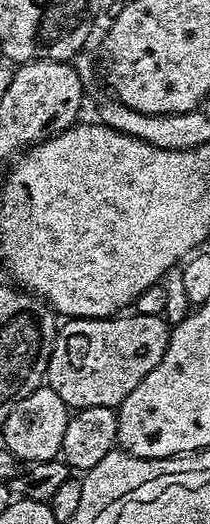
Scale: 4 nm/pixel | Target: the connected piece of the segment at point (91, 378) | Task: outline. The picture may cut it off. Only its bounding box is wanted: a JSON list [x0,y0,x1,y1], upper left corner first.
[45,313,171,409]

